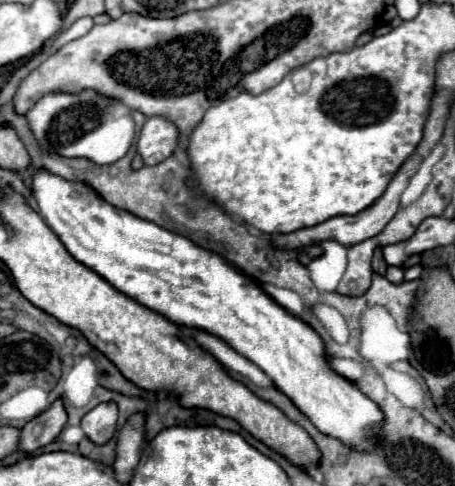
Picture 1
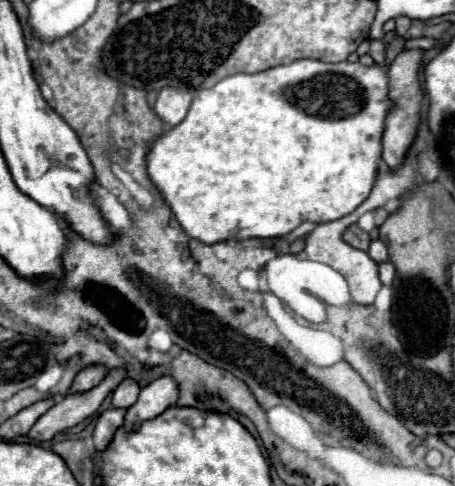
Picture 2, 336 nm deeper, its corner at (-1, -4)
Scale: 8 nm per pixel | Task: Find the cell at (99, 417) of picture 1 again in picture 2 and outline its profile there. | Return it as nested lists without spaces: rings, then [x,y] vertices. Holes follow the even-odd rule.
[[[126,378],[114,392],[112,392],[112,406],[114,408],[130,408],[140,394],[140,386],[136,380]]]

